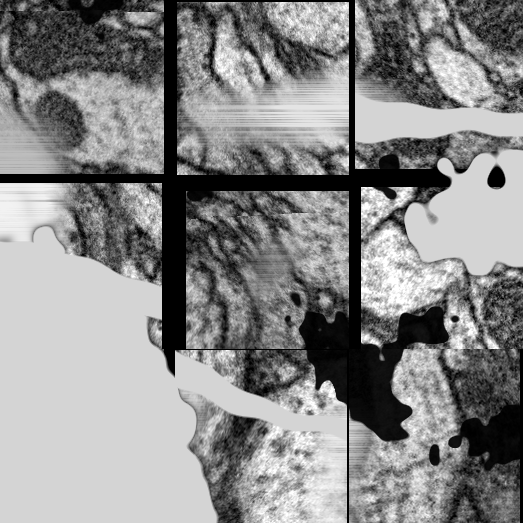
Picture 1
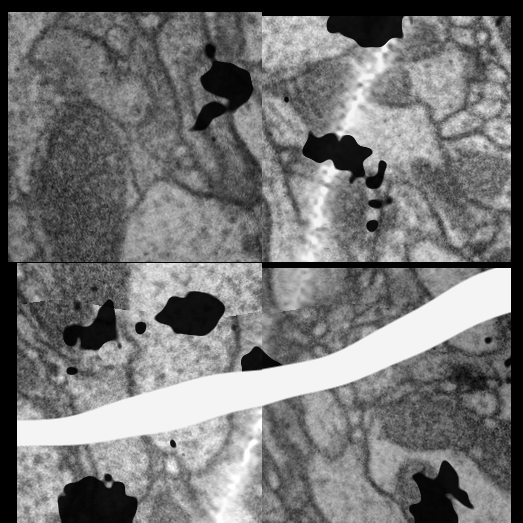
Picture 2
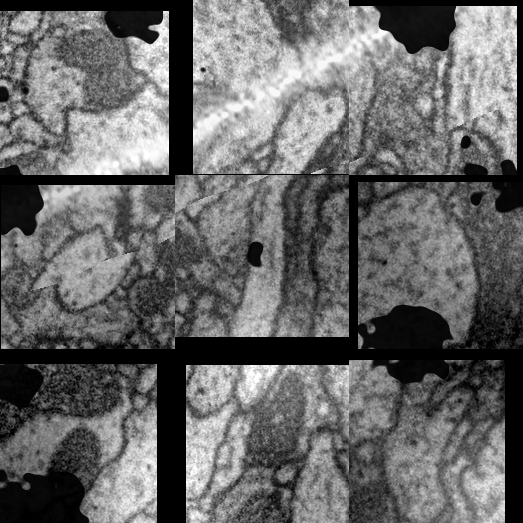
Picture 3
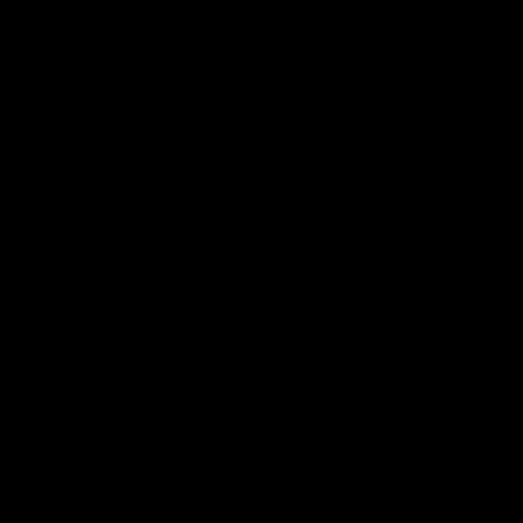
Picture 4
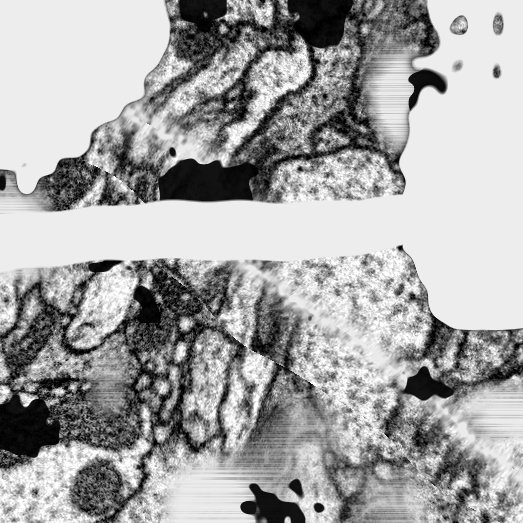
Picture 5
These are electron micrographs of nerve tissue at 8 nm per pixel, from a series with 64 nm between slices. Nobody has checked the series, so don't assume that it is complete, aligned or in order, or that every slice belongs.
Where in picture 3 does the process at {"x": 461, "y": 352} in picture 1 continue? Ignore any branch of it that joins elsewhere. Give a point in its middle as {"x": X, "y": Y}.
{"x": 425, "y": 61}

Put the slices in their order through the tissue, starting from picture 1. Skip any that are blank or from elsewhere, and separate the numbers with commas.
1, 5, 3, 2

